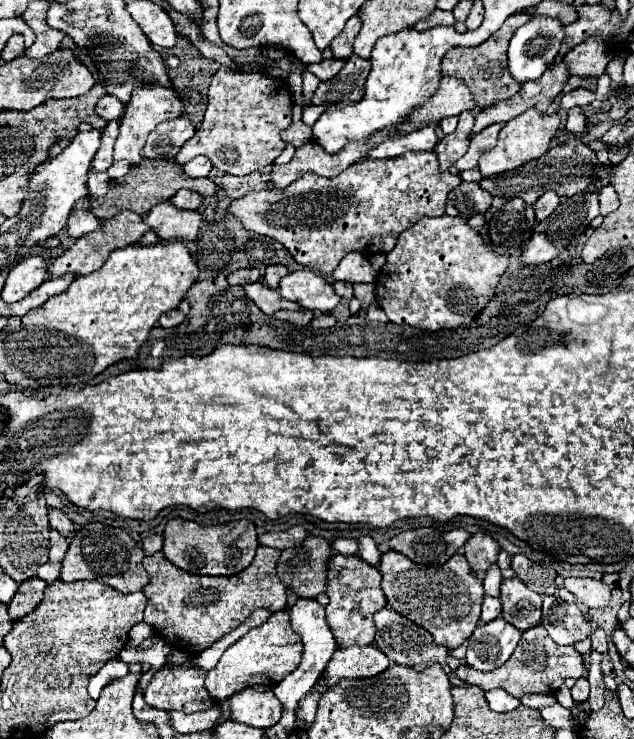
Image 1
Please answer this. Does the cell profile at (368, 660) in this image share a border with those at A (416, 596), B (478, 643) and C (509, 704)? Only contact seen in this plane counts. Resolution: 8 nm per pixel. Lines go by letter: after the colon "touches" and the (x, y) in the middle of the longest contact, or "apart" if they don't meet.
A: apart
B: apart
C: apart

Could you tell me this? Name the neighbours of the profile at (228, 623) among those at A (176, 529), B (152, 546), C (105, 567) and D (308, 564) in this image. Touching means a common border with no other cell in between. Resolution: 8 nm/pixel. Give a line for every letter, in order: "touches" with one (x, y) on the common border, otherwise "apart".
A: touches (204, 574)
B: touches (153, 553)
C: touches (146, 571)
D: touches (277, 573)

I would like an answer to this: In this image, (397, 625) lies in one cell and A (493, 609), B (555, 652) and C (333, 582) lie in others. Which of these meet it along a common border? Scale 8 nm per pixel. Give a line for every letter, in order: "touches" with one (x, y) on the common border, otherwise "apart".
A: apart
B: touches (457, 676)
C: touches (375, 623)

